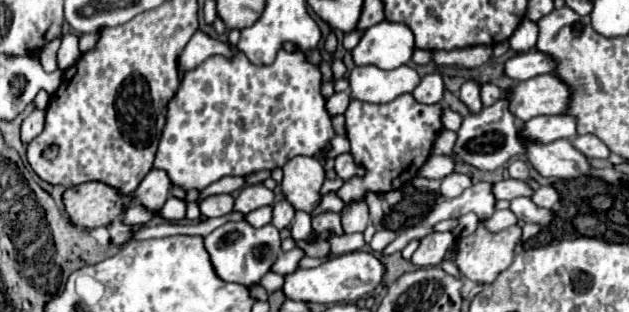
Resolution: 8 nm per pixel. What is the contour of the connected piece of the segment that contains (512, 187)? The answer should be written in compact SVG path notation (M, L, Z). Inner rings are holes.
M513 178L495 182L491 190L495 192L495 198L503 198L503 200L513 200L517 196L531 196L533 194L533 190L527 186L527 182L513 180Z

